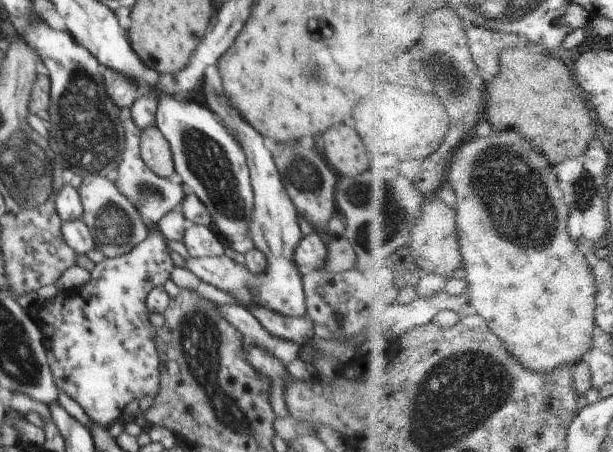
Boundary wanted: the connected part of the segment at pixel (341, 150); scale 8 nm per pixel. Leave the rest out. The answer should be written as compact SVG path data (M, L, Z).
M334 125L324 133L324 155L340 177L356 177L368 167L365 145L358 141L356 131L346 125Z

